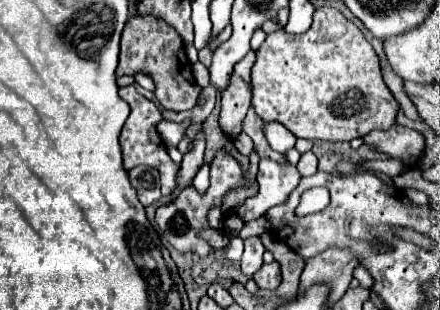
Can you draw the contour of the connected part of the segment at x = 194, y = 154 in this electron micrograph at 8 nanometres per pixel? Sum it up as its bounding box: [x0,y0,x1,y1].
[177,130,205,188]

